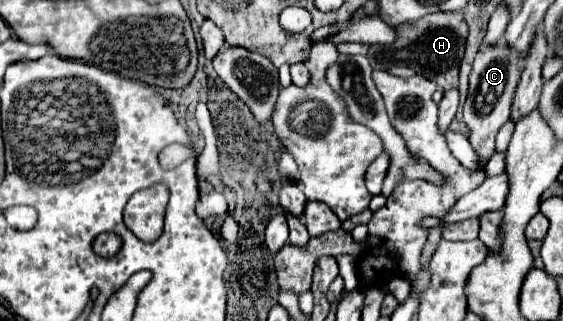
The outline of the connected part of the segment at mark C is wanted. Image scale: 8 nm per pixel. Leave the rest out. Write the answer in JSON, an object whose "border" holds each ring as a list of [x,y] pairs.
{"border":[[[503,41],[495,47],[487,47],[477,53],[471,75],[469,75],[469,95],[463,105],[463,121],[469,129],[469,143],[477,153],[477,161],[481,169],[489,163],[495,153],[495,135],[507,123],[513,93],[519,81],[519,65],[521,59],[515,51],[511,51]]]}

